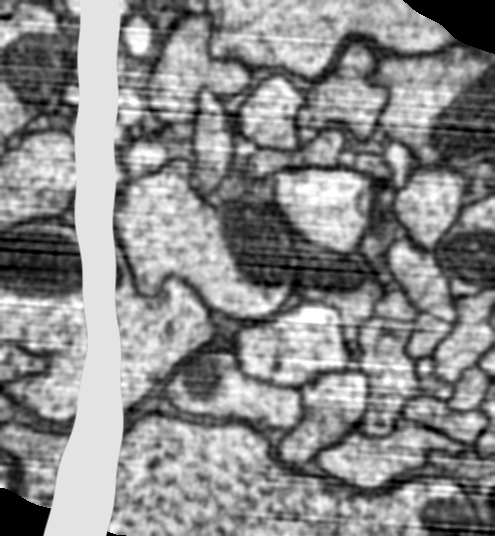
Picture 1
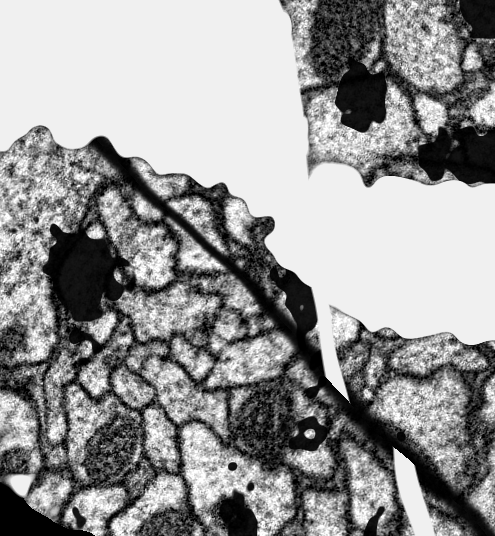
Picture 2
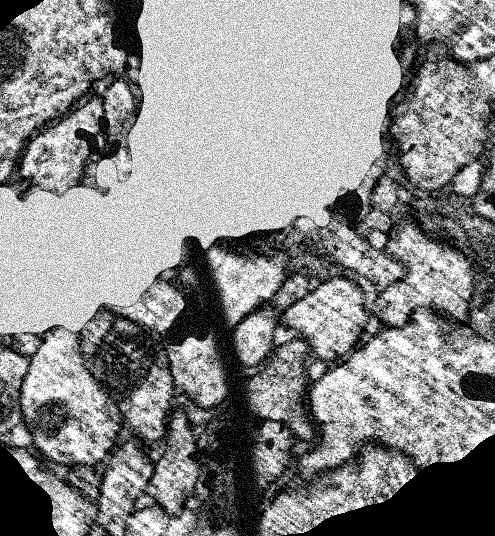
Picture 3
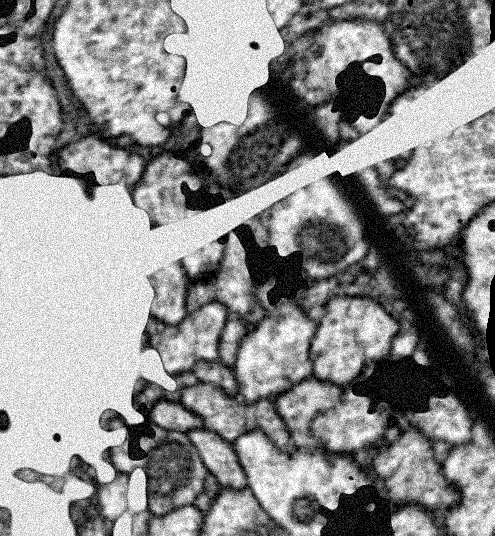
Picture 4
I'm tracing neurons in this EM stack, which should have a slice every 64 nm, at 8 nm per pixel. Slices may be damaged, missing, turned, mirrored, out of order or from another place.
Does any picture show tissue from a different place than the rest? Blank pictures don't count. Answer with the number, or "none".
none

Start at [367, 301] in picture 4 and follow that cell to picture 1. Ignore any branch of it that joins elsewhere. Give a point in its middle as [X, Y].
[430, 202]

